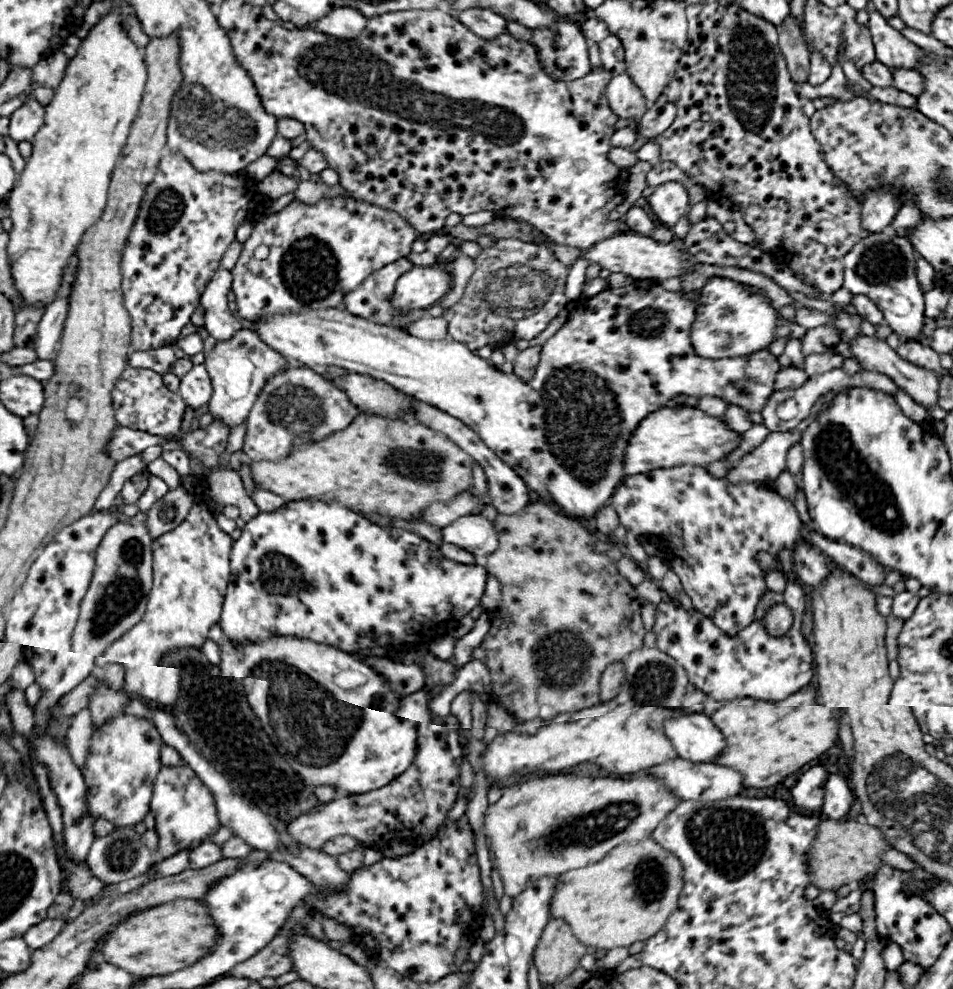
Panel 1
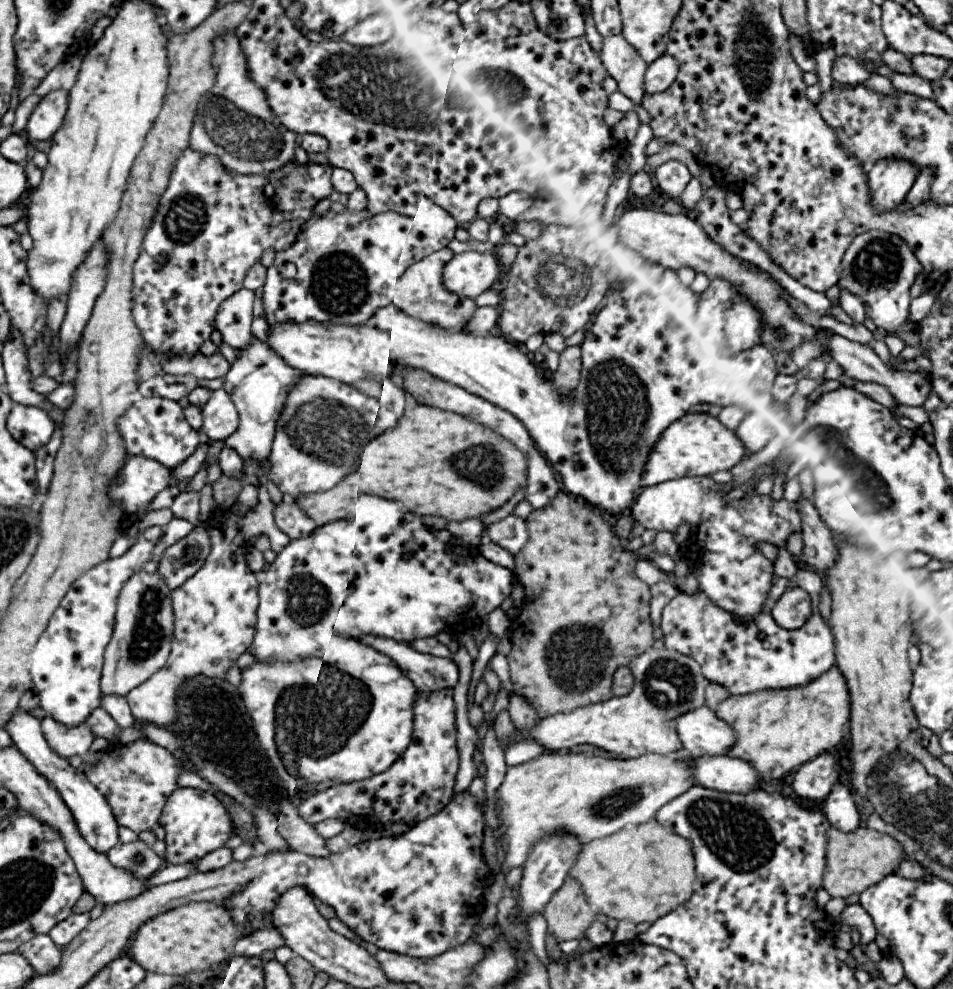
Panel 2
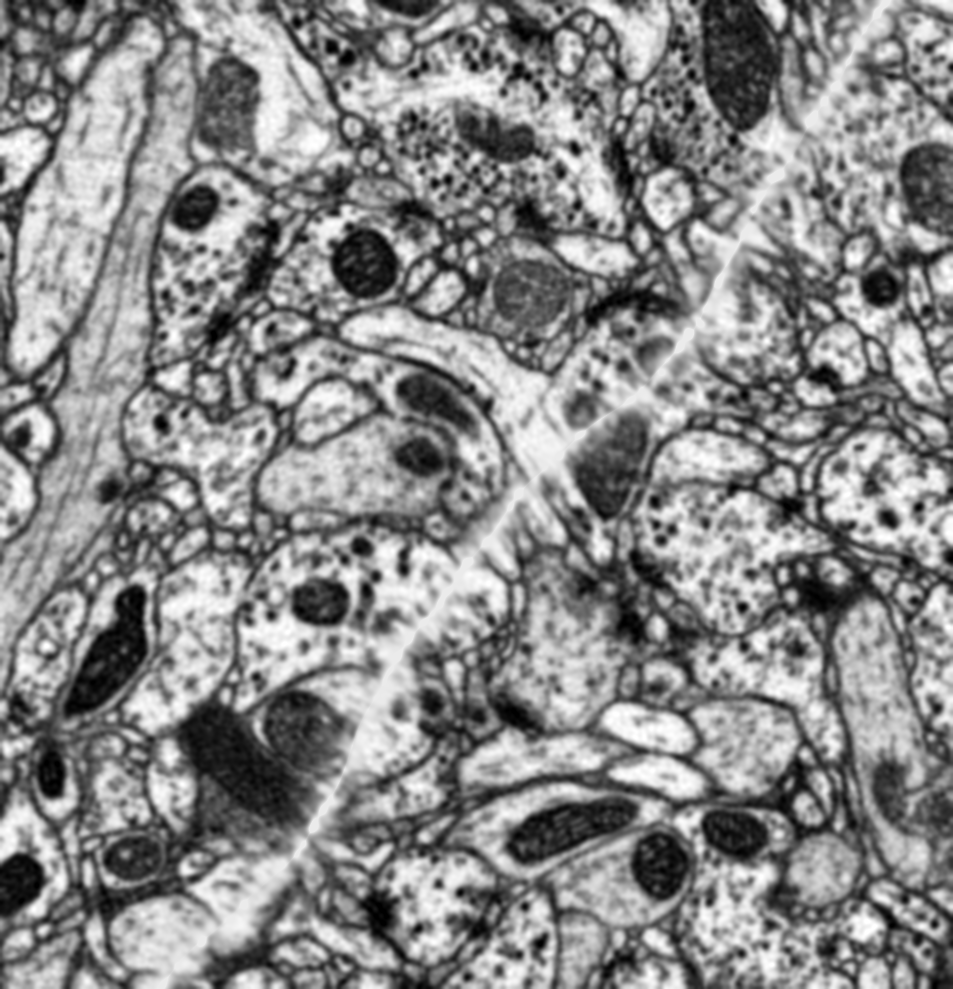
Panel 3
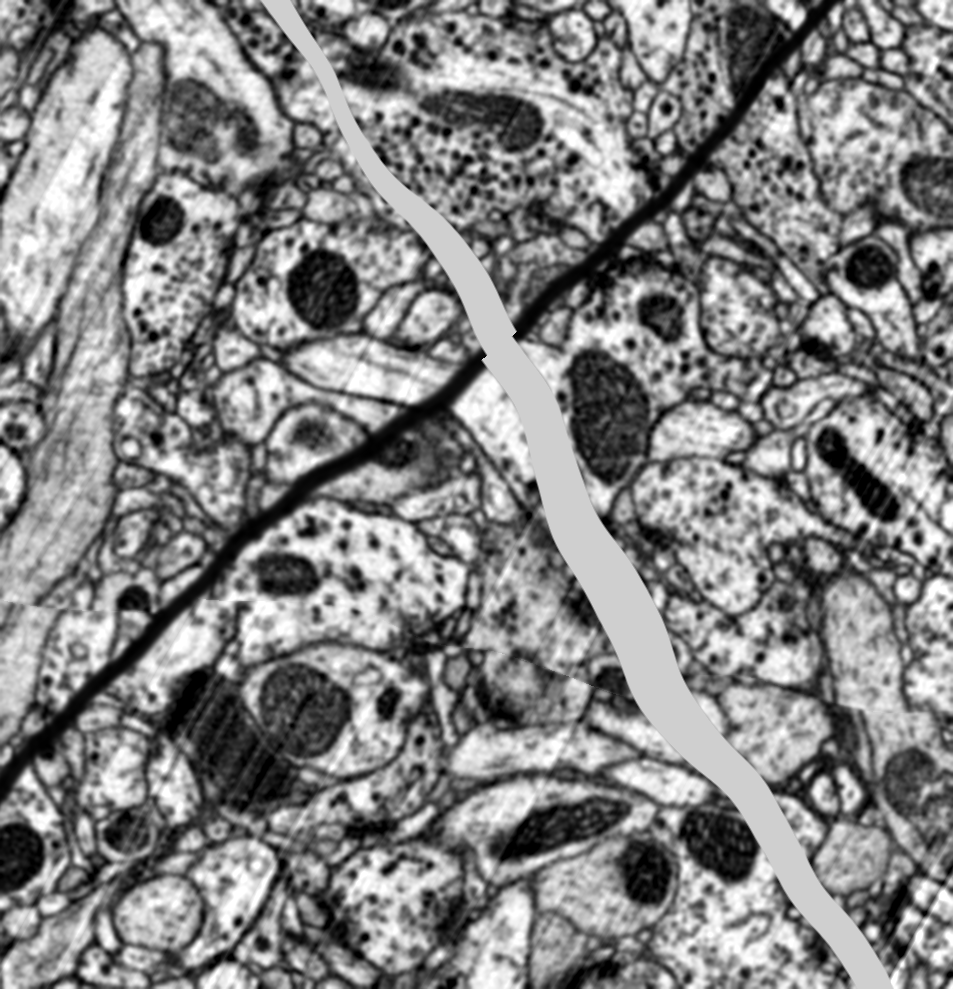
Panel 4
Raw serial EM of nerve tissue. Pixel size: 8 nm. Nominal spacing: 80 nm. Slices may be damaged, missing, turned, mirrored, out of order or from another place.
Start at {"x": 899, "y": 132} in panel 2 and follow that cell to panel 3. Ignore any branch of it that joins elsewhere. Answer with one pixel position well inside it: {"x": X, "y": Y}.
{"x": 884, "y": 156}

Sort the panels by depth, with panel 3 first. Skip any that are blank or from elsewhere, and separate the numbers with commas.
3, 4, 1, 2

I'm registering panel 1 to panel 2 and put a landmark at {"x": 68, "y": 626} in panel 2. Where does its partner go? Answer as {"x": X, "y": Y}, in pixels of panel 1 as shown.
{"x": 45, "y": 577}

